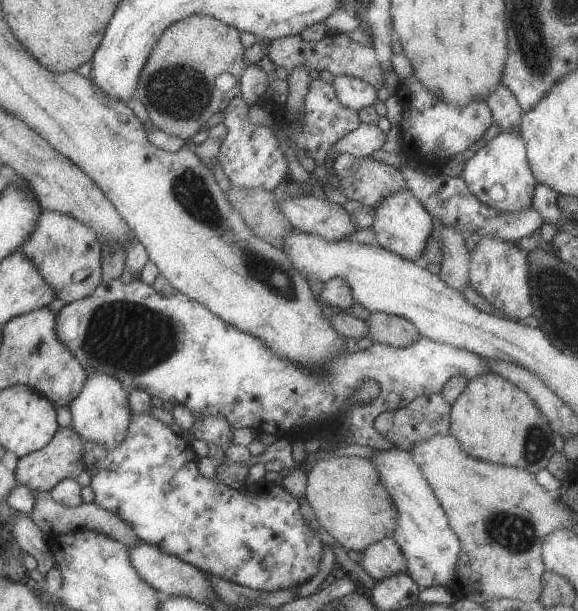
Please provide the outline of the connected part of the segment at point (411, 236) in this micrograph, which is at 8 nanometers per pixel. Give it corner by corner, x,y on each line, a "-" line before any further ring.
403,189
403,191
391,193
389,197
381,199
381,203
375,207
375,221
373,221
371,231
375,233
375,245
379,245
403,259
421,263
425,243
429,239
429,233
433,233
433,217
415,199
415,195
409,189

